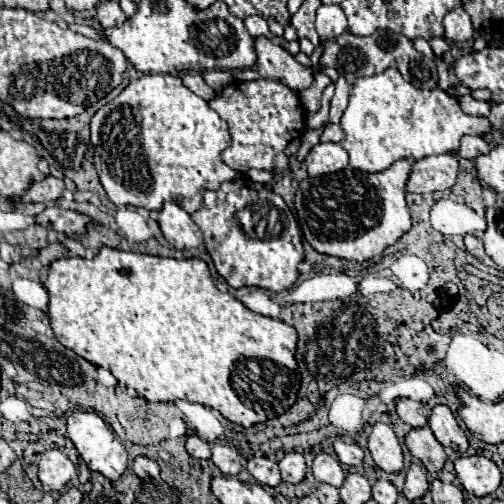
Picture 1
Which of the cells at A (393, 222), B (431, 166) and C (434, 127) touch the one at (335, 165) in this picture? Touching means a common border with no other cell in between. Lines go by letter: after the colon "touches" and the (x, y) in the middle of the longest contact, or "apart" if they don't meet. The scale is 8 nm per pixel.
A: touches (329, 173)
B: apart
C: touches (346, 153)

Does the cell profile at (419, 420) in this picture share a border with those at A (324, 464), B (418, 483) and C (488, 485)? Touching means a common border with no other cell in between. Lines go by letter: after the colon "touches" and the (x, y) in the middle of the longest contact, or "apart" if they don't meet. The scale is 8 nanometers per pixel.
A: apart
B: apart
C: apart

